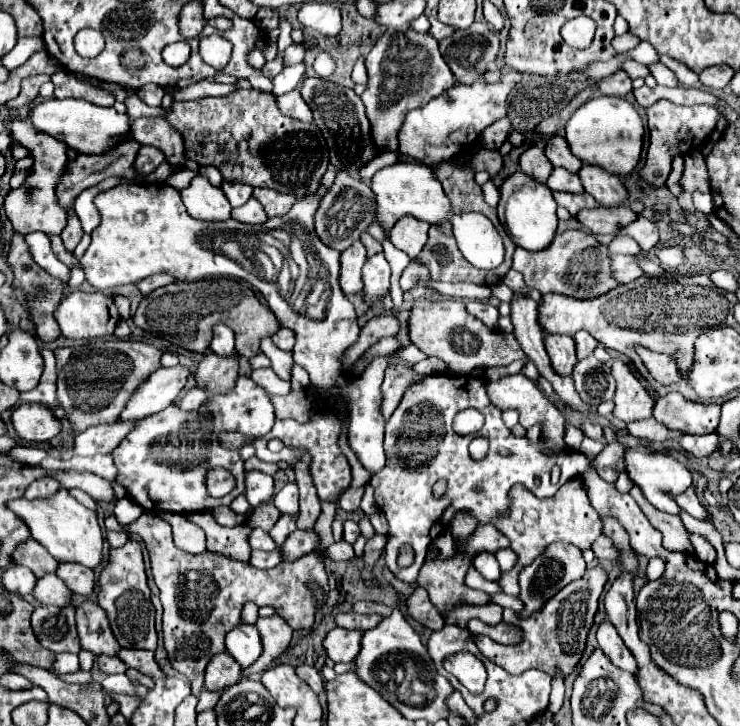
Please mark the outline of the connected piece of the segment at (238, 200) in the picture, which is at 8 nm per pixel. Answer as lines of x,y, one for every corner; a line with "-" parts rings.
223,182
221,190
225,192
225,196
227,196
227,200
229,200
229,204
231,204
233,208
243,206
243,204
245,204
245,202
247,202
247,200
253,196
253,186
249,186
249,184

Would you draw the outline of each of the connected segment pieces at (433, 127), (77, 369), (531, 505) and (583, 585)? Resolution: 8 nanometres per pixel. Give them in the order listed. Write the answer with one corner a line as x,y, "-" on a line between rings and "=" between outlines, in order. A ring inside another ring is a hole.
505,70
495,84
487,84
485,80
477,80
477,84
469,86
459,84
449,88
449,92
433,98
429,104
409,112
405,124
399,130
399,152
431,168
451,160
457,154
463,154
469,144
477,142
479,134
487,126
507,114
507,96
511,88
522,80
522,76
513,70
=
99,340
83,346
57,348
57,400
59,406
65,410
73,432
79,434
85,432
85,428
89,426
117,422
135,386
143,382
151,372
161,368
161,354
163,352
151,344
125,340
=
571,478
551,498
537,498
533,492
527,492
523,484
515,484
509,490
509,512
505,516
497,516
493,524
501,534
509,538
511,550
519,558
515,566
507,574
503,574
503,578
499,580
499,586
509,596
519,596
518,578
521,570
527,564
531,564
551,542
569,542
579,550
589,550
591,544
601,536
599,514
591,506
581,478
-
527,516
531,518
531,522
523,522
523,520
529,520
=
595,566
595,568
589,568
585,576
581,576
579,580
575,580
573,584
567,584
561,592
557,592
553,600
547,600
541,612
533,612
533,616
527,619
519,620
512,609
504,608
503,621
519,625
524,631
523,642
517,646
503,646
485,634
477,634
475,644
485,658
499,664
509,674
521,674
527,668
539,668
553,676
555,668
561,668
563,676
567,676
571,668
579,662
581,652
585,650
587,632
593,624
593,616
597,612
599,596
603,592
605,582
607,582
605,570
601,566

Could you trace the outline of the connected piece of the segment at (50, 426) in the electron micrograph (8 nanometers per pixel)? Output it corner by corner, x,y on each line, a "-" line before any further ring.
21,404
13,410
11,424
23,442
45,442
59,434
59,420
41,404

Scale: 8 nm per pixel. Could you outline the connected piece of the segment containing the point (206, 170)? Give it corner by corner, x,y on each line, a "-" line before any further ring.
201,166
201,168
199,168
199,174
205,176
213,186
221,186
221,182
223,182
221,174
219,174
213,166

